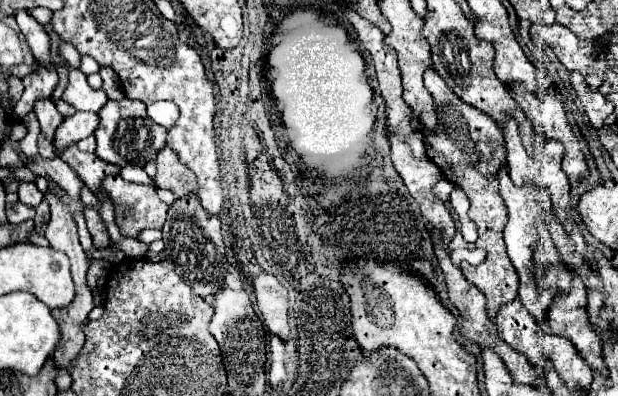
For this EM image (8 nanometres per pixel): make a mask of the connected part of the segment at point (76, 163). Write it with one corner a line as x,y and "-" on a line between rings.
70,146
62,154
58,154
70,168
80,176
80,180
92,190
92,192
102,192
102,178
108,174
118,174
118,166
102,162
96,154
80,152
76,146

